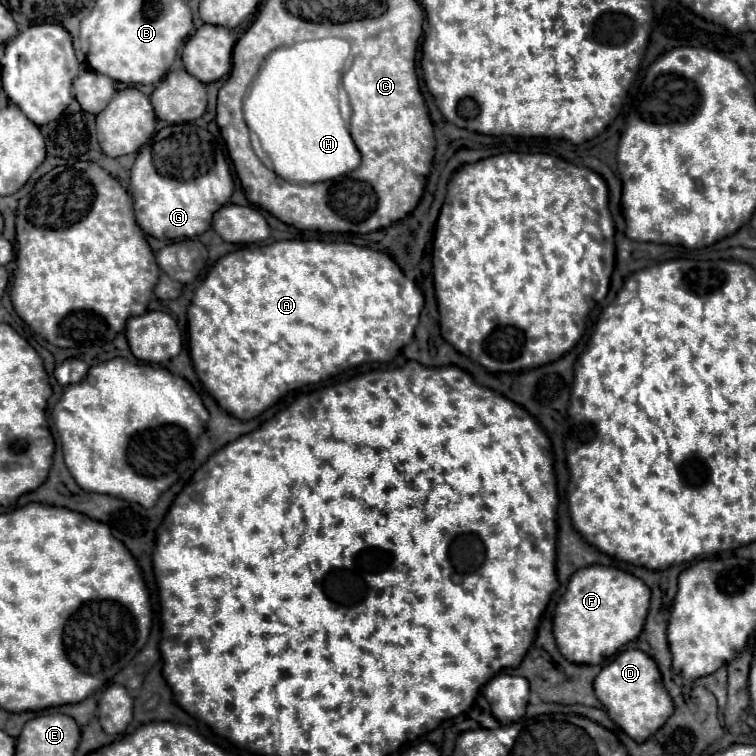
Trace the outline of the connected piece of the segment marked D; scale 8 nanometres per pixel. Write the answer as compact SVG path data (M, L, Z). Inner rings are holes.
M624 650L594 678L594 692L608 716L638 744L648 740L672 716L674 702L662 684L656 662L642 650Z

